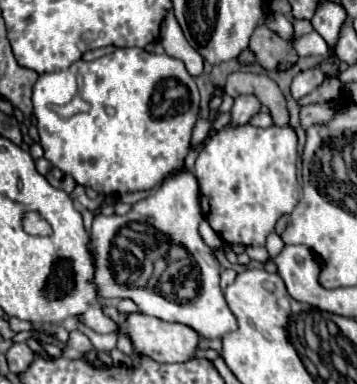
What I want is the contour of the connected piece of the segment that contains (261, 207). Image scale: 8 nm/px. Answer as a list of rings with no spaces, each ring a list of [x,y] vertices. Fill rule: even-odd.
[[[246,126],[222,128],[200,150],[194,174],[200,184],[200,206],[214,232],[228,244],[264,246],[268,234],[282,214],[290,214],[300,202],[296,182],[296,144],[292,126],[270,126],[268,130]]]

